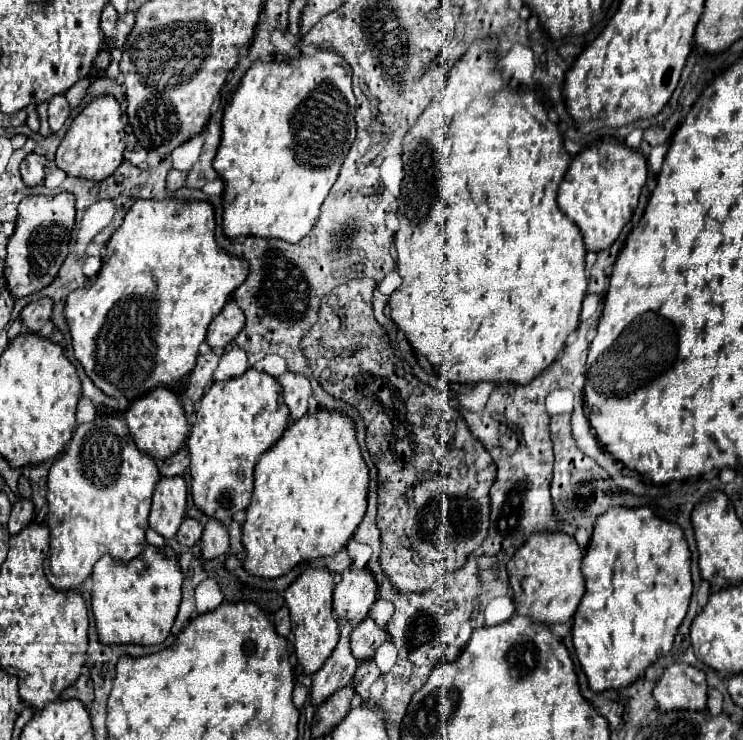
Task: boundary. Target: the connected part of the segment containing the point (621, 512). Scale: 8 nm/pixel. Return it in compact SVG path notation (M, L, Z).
M612 507L594 523L594 533L582 559L582 573L586 577L586 593L572 625L578 661L594 691L628 687L644 675L650 663L670 651L678 627L686 617L692 579L690 549L684 531L680 525L656 517L648 507Z

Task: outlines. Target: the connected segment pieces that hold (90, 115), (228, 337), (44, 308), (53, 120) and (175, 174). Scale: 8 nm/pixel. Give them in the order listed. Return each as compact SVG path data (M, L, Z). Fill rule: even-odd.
M100 95L92 99L72 121L70 129L66 131L58 151L56 151L56 165L74 177L86 177L92 181L102 181L122 163L124 155L124 123L120 103L112 95Z
M230 299L224 309L212 319L208 327L208 345L224 349L244 327L244 311L238 307L234 299Z
M44 297L44 299L38 299L38 301L28 303L28 305L22 309L20 317L22 317L24 325L28 327L28 331L38 333L38 331L44 327L44 323L50 319L52 305L54 305L54 301L52 301L50 297Z
M64 95L52 97L50 103L48 103L48 123L50 123L52 133L58 131L64 125L68 115L70 115L70 105L68 105L66 97Z
M172 169L170 173L168 173L168 179L166 179L166 187L170 189L170 191L176 191L176 189L180 189L182 185L184 185L184 181L186 181L186 171L176 171L176 169Z

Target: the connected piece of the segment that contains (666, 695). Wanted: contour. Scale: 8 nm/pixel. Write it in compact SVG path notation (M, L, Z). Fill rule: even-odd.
M674 663L670 665L662 679L654 687L654 699L660 711L670 711L676 707L706 707L706 675L704 671L688 665Z

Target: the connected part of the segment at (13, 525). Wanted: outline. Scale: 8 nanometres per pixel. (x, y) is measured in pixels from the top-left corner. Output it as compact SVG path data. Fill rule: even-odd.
M20 497L14 507L12 507L12 515L8 521L8 529L10 533L18 533L22 527L26 527L30 521L34 519L34 503L32 499L24 499Z

